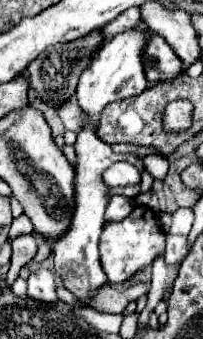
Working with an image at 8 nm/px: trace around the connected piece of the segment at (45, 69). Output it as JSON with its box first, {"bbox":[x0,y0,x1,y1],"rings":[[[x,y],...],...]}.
{"bbox":[28,29,104,109],"rings":[[[94,29],[82,39],[52,45],[44,53],[40,53],[40,57],[28,65],[30,89],[34,91],[34,97],[38,97],[42,103],[46,103],[52,109],[58,109],[60,105],[64,105],[64,101],[68,101],[76,93],[80,73],[84,73],[84,69],[88,69],[96,51],[102,45],[104,45],[104,33],[102,33],[102,29]]]}

